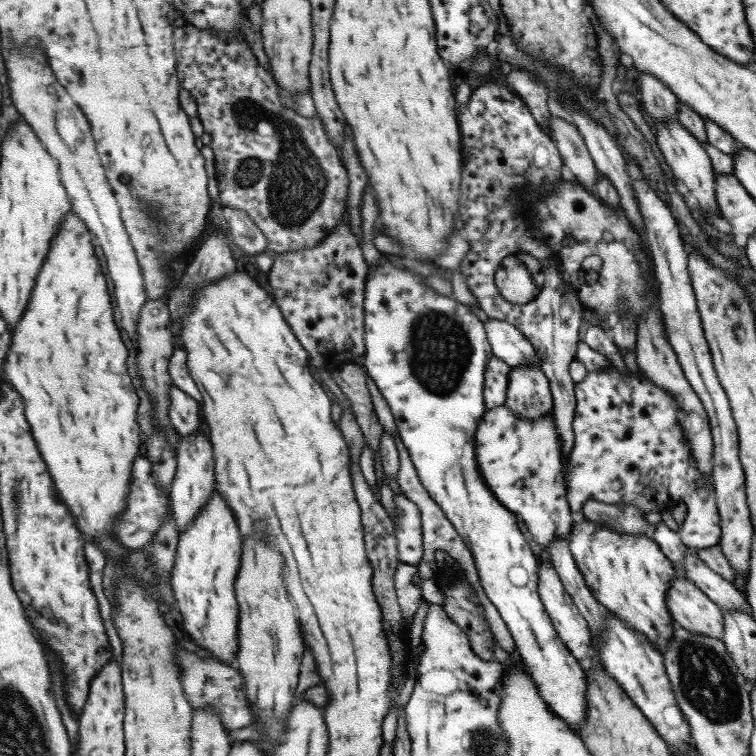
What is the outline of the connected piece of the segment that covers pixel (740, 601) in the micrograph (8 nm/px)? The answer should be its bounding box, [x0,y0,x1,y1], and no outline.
[683,548,752,615]

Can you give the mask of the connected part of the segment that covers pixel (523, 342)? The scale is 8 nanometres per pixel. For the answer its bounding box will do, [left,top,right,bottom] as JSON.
[486,318,543,368]

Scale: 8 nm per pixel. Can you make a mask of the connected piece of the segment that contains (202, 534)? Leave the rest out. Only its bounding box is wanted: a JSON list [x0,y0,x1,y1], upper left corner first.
[171,490,243,664]

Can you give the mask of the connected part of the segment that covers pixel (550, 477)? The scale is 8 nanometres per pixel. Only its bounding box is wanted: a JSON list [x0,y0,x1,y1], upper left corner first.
[475,403,575,551]

